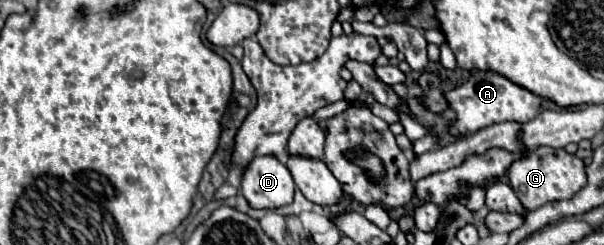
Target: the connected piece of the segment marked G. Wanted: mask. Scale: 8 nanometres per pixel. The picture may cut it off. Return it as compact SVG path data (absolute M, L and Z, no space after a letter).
M541 146L535 152L531 152L527 158L511 164L509 184L515 190L521 204L525 206L525 210L537 210L547 202L573 198L587 184L587 176L585 176L585 166L577 156L567 154L563 148Z

